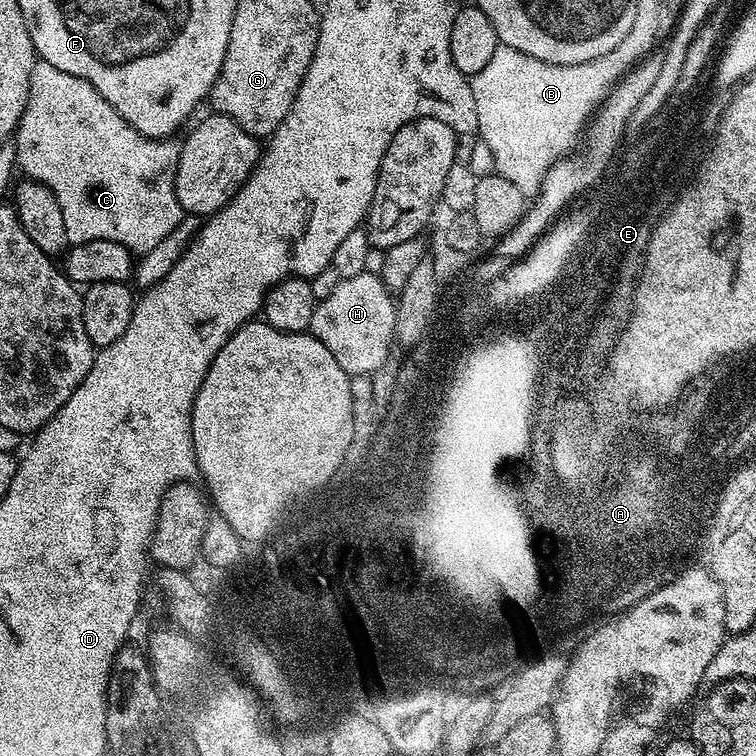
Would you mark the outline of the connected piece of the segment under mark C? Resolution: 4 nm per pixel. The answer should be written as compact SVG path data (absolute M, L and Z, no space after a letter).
M37 59L34 70L30 70L30 90L26 110L14 133L16 162L19 171L24 171L23 175L27 179L44 184L53 192L54 198L58 200L58 205L62 208L69 245L105 240L106 242L118 242L129 248L133 254L143 254L154 249L154 246L166 238L186 215L184 208L178 202L178 194L174 190L180 146L181 141L176 138L152 140L148 136L143 136L134 126L130 126L130 122L126 122L126 118L122 118L122 114L118 114L118 110L114 106L110 106L110 102L106 102L106 98L102 98L102 94L98 94L98 90L94 90L94 86L90 86L90 82L86 82L82 78L74 78L74 74L66 74L66 70L58 70L58 66L50 66L50 62L41 59Z

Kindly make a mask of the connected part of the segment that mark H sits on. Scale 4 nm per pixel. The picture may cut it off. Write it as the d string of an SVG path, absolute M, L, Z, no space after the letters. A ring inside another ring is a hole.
M372 270L364 271L356 278L341 279L338 286L334 286L334 294L317 303L310 334L318 338L318 342L322 342L326 350L330 350L330 354L334 354L338 366L342 366L342 370L348 373L349 377L361 376L367 371L378 370L390 359L391 352L388 351L394 347L396 340L396 305L393 293L389 292L379 275Z

